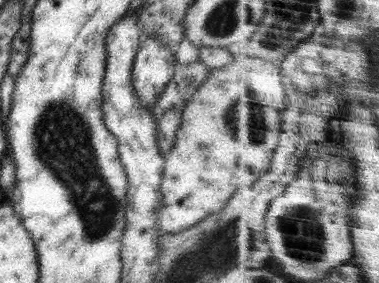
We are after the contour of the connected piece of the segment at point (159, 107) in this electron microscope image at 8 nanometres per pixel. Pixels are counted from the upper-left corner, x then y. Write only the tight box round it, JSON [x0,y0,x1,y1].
[153,60,214,153]

